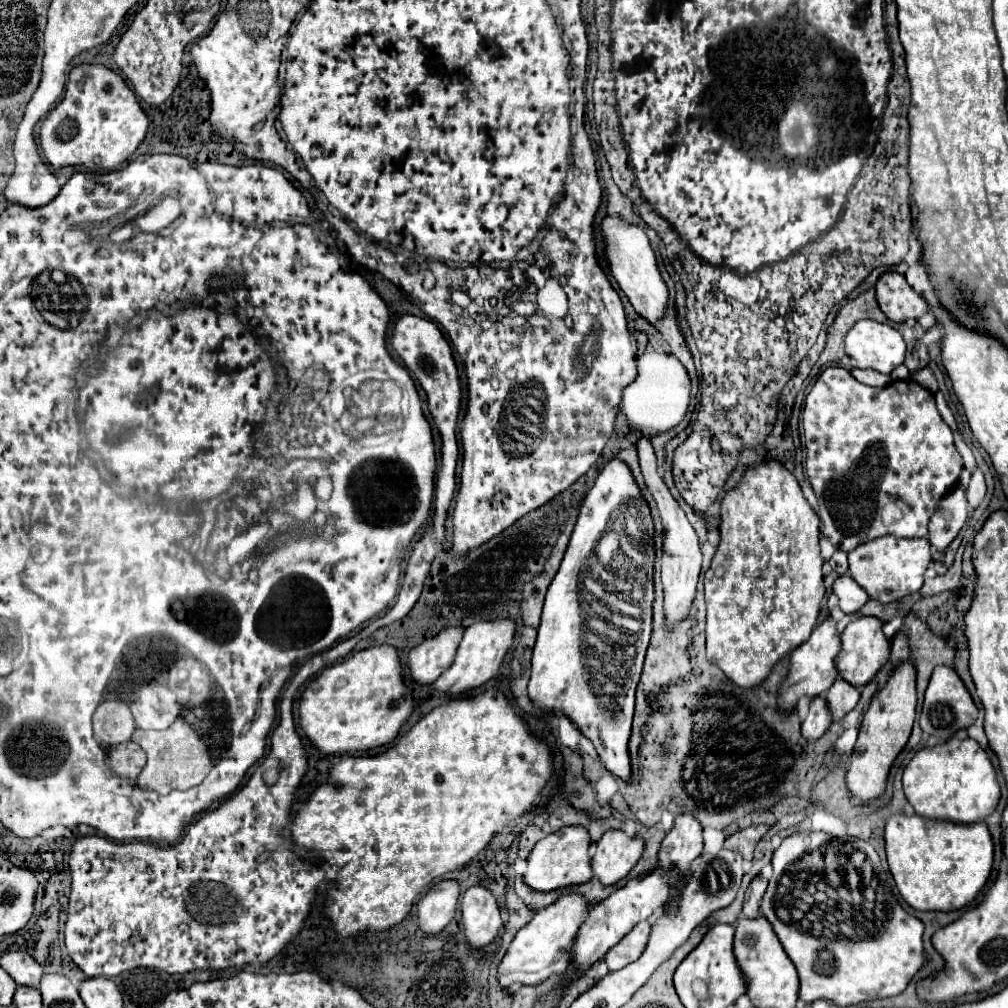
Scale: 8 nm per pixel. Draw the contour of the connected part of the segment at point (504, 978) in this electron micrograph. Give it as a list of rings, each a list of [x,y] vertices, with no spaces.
[[[570,891],[552,905],[536,911],[534,919],[516,933],[506,957],[502,959],[498,967],[498,983],[504,989],[510,989],[512,985],[538,985],[550,975],[564,973],[572,961],[572,945],[588,909],[590,903],[584,895]]]

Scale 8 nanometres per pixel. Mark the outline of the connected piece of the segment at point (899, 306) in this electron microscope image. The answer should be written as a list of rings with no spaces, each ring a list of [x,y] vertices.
[[[886,271],[876,281],[876,299],[880,309],[892,321],[920,319],[928,311],[928,303],[918,295],[906,281],[904,275],[896,271]]]

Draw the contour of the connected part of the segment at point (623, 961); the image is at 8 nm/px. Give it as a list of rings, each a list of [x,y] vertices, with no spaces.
[[[640,921],[628,935],[624,935],[620,939],[620,943],[614,945],[604,955],[604,961],[606,961],[608,969],[618,971],[618,969],[626,967],[630,961],[636,961],[646,947],[648,933],[650,933],[650,921]]]

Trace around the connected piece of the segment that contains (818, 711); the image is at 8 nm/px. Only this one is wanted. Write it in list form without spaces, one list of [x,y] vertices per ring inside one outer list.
[[[816,697],[816,701],[810,703],[808,717],[802,723],[802,735],[808,741],[814,741],[830,727],[830,723],[832,723],[832,715],[830,715],[826,699],[824,697]]]

